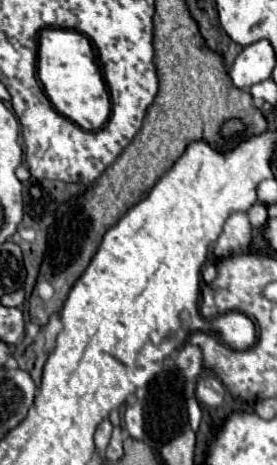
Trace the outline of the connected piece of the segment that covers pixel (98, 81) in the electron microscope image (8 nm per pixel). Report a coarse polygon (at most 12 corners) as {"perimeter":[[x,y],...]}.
{"perimeter":[[43,29],[37,77],[87,131],[111,99],[89,39]]}

